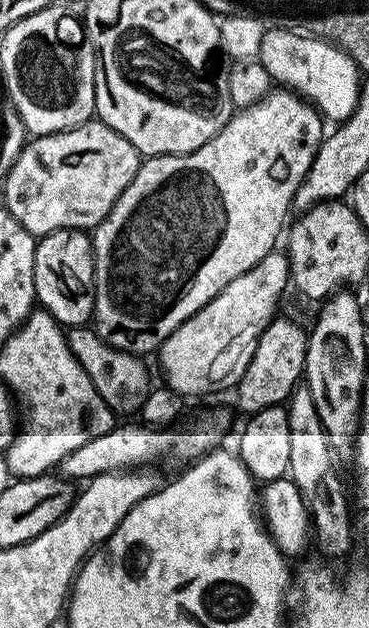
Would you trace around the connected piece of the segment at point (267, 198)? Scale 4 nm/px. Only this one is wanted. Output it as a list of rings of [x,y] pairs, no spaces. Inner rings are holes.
[[[277,88],[270,92],[261,102],[245,109],[238,109],[230,118],[229,123],[221,129],[207,144],[195,148],[195,152],[190,154],[155,154],[146,157],[142,161],[141,167],[135,172],[135,180],[127,184],[124,192],[115,200],[111,212],[97,226],[92,227],[91,237],[93,240],[93,316],[91,319],[92,329],[97,331],[97,335],[111,348],[119,348],[128,354],[146,356],[152,352],[160,351],[161,345],[199,308],[203,308],[219,292],[257,264],[268,253],[275,250],[278,245],[277,237],[282,237],[281,221],[285,218],[285,213],[290,212],[293,205],[293,197],[301,181],[307,176],[308,169],[311,168],[312,161],[315,160],[316,152],[320,148],[323,139],[321,132],[323,119],[317,112],[317,107],[310,106],[308,102],[299,94],[292,90]]]

